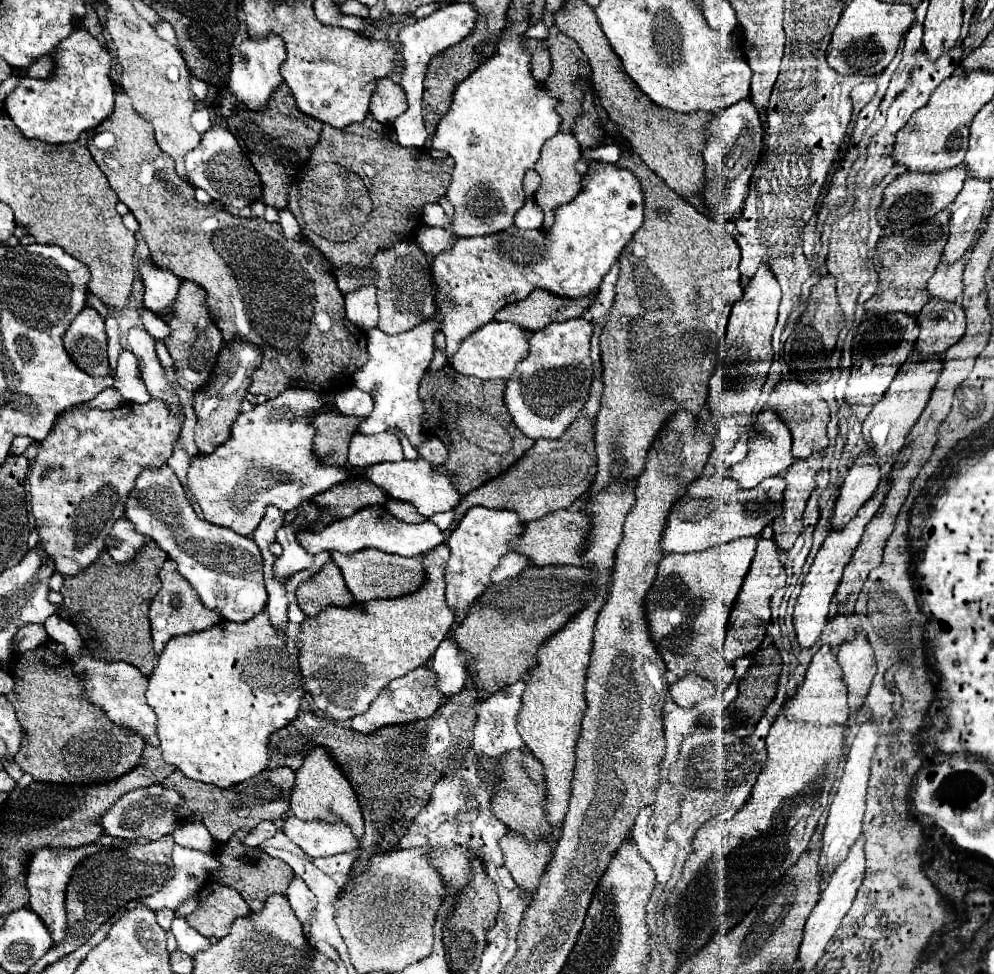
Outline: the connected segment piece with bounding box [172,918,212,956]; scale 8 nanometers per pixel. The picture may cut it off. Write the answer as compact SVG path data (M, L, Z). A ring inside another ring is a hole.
M174 918L172 926L176 930L176 940L178 940L178 950L180 952L184 952L188 956L196 956L198 952L204 952L212 946L210 940L206 936L198 934L194 928L190 928L184 918Z

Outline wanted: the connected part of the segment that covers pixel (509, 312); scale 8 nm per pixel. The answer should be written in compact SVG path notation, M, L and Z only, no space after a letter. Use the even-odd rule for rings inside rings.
M534 290L528 298L508 304L498 314L494 320L498 322L514 322L526 332L538 332L546 328L552 322L564 322L582 316L582 312L592 304L592 298L560 298L550 292Z

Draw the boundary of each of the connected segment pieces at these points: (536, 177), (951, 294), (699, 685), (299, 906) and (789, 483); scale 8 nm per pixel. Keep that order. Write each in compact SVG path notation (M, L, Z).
M528 170L526 172L526 182L524 182L524 192L526 192L526 198L528 196L534 196L536 190L540 186L540 174L536 170Z
M958 260L954 264L940 262L934 276L928 280L928 294L942 302L954 302L962 294L962 272L966 260Z
M684 674L674 684L670 684L670 696L682 708L692 708L698 700L708 698L714 692L714 686L706 678L696 674Z
M294 876L288 884L288 892L286 892L298 920L304 926L304 932L308 934L308 920L312 918L312 910L316 906L316 896L310 892L310 888L304 884L304 880L300 876Z
M814 452L804 460L794 460L794 464L782 474L786 480L782 514L772 522L774 540L782 550L790 550L798 534L802 532L802 512L810 492L814 490L814 474L822 468L822 454Z

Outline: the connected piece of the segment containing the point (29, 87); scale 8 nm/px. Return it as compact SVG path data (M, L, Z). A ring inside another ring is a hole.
M72 30L52 52L54 70L50 78L38 80L27 75L6 96L4 110L26 138L50 144L74 142L80 132L96 128L114 112L114 82L110 78L112 58L108 50L86 30Z

